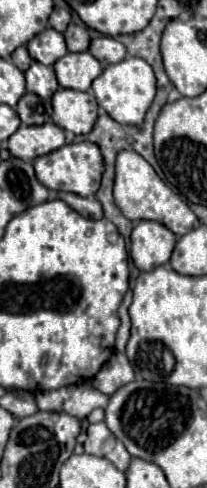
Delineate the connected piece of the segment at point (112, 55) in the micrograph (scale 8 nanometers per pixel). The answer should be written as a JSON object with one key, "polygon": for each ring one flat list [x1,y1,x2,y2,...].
{"polygon":[[96,37,90,41,90,49,88,49,104,67,110,63,118,63,122,59,126,59,126,47,114,39,114,37]]}

